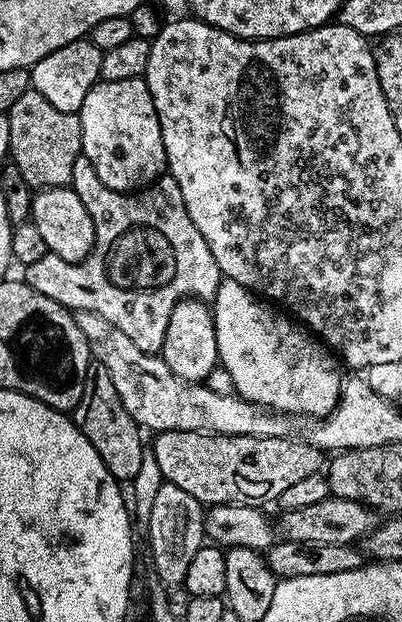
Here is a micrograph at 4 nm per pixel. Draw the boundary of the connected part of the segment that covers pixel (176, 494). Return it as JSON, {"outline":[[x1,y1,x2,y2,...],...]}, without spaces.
{"outline":[[163,483,159,491,151,494,153,502,149,505,149,553,153,556,153,569,162,586,184,586,187,579,187,567,191,559,195,559,195,551,206,544,205,515,206,506,195,499,195,495,187,495,180,487]]}

